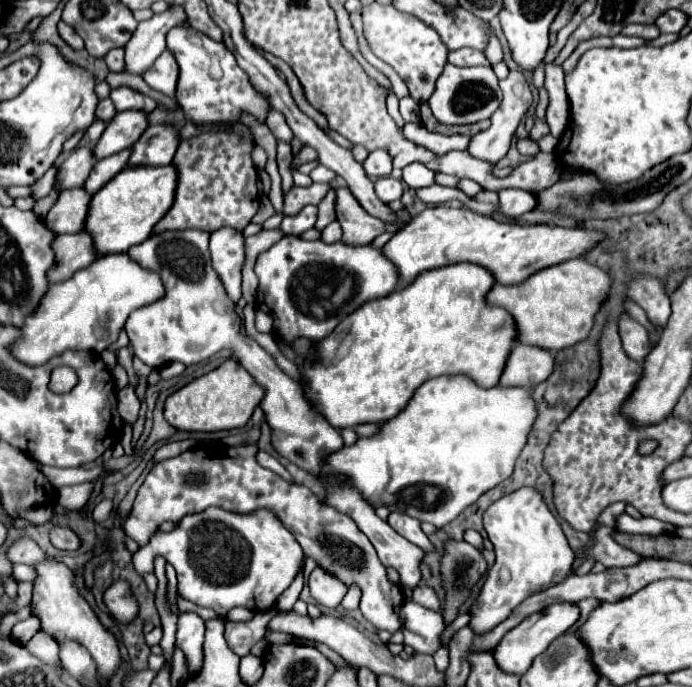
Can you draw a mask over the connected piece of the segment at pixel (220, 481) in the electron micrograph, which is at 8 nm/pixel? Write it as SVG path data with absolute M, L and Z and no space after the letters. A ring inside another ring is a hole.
M255 445L213 447L213 449L195 447L177 457L159 461L157 465L153 465L149 475L145 477L139 489L139 495L135 499L135 505L123 523L125 535L137 541L139 545L145 545L151 533L155 533L163 521L179 523L185 515L199 513L211 505L233 511L233 513L249 513L261 507L269 507L271 511L277 513L283 525L301 543L305 557L315 559L319 567L339 577L345 585L357 583L361 587L363 617L371 621L377 629L395 633L401 627L401 621L399 621L399 609L393 607L391 599L395 597L395 593L397 593L397 599L403 599L403 597L395 589L395 585L387 579L387 571L381 565L367 535L359 531L357 523L351 517L339 513L337 509L323 505L319 497L313 495L307 487L291 485L283 481L279 475L275 475L273 471L263 469L257 463L255 455L257 455ZM185 473L203 473L205 483L187 485Z

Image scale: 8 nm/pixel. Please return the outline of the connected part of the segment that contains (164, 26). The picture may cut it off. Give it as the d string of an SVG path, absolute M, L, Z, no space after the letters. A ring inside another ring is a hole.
M171 5L163 13L141 21L131 41L125 45L125 71L141 75L165 51L165 33L187 21L181 5Z

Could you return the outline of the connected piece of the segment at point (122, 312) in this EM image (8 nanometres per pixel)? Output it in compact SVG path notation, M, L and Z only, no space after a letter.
M127 253L105 255L71 279L51 285L35 315L27 317L21 329L23 337L15 341L11 351L17 359L31 365L43 365L51 355L55 357L67 349L101 353L117 341L119 331L135 309L151 305L163 295L165 287L159 273L139 267Z

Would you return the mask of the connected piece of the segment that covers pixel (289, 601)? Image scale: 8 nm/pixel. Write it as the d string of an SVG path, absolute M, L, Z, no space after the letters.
M303 566L301 567L300 572L297 575L297 579L293 581L293 585L287 589L287 591L283 591L283 595L279 595L279 599L277 599L277 609L293 609L293 605L295 605L295 601L299 599L299 593L301 593L301 587L304 586L304 577L303 577Z

